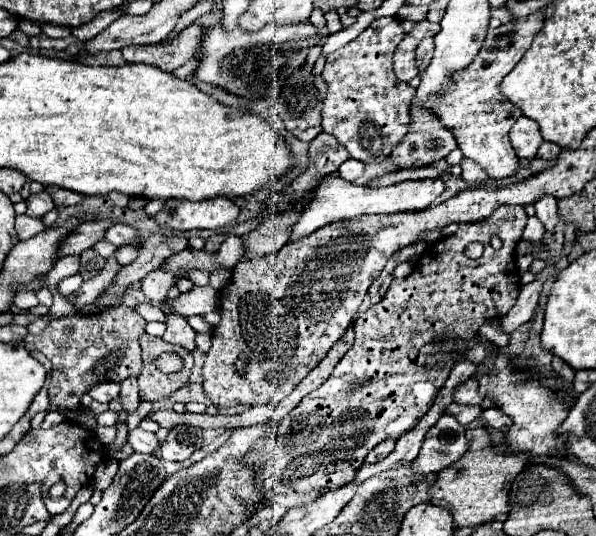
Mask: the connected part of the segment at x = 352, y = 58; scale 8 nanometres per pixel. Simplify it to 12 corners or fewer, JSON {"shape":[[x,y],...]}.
{"shape":[[379,17],[327,55],[323,131],[383,161],[415,89],[397,81],[405,31]]}

